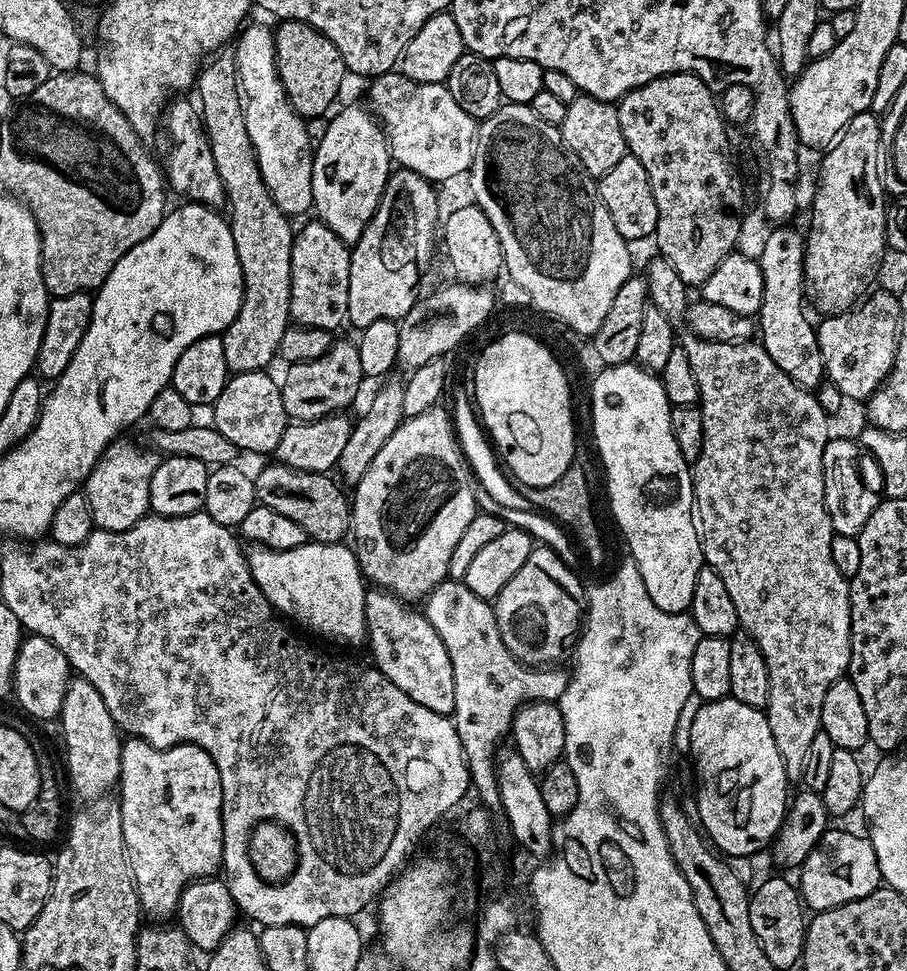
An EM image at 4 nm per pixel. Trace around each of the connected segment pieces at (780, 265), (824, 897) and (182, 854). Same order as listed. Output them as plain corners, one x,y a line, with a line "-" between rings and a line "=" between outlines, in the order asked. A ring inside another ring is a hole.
776,226
772,233
764,240
764,245
760,248
758,259
762,270
762,306
758,313
758,340
763,344
766,354
778,362
778,370
790,374
798,386
809,390
819,389
820,383
825,383
826,373
824,371
824,359
820,353
820,347
816,341
816,329
813,321
808,321
808,316
804,313
806,304
806,293
804,290
804,246
805,237
800,236
792,226
=
836,826
829,827
818,842
818,846
810,850
810,854
798,869
798,875
800,875
798,891
803,903
813,913
825,912
834,906
842,906
846,902
866,898
866,894
870,894
882,884
878,858
867,835
855,836
854,833
843,832
=
125,739
122,743
122,766
120,767
120,783
118,785
118,803
122,818
122,834
124,845
128,851
128,869
132,871
132,881
136,883
136,893
140,899
141,909
152,916
168,916
177,911
180,906
180,895
186,891
193,880
212,878
221,871
224,863
224,843
222,842
222,782
218,778
218,766
196,744
179,744
173,748
155,748
144,740

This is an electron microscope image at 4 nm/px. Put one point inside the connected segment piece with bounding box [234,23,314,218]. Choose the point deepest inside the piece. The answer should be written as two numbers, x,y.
283,152

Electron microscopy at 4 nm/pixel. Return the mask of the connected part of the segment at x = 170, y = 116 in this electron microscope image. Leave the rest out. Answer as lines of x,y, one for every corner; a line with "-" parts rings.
176,98
167,107
164,116
164,127
168,130
168,158
164,161
166,184
185,201
194,204
205,204
208,208
223,209
226,204
222,178
214,166
212,143
204,133
204,118
195,103
188,98

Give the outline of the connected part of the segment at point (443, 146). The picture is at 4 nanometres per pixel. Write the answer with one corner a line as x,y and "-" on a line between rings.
393,70
375,77
371,84
372,89
368,92
367,103
376,119
380,121
388,138
388,151
399,167
409,168
411,172
416,172
422,178
433,182
452,180
460,175
463,177
471,169
478,122
470,114
466,114
466,110
462,110
458,102
454,102
447,83
414,82
406,78
403,72

